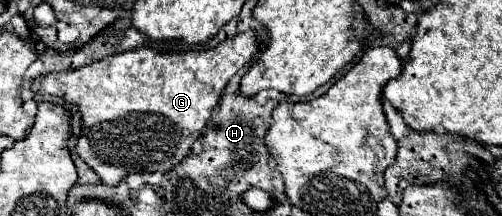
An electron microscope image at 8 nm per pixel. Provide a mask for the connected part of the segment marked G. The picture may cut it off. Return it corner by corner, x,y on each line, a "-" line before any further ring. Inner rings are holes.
253,31
239,33
221,45
207,51
183,51
183,53
159,53
151,47
141,47
125,53
111,55
75,71
49,73
37,77
31,83
33,93
55,95
77,107
83,121
83,133
77,139
79,157
99,175
101,183
117,185
131,173
167,173
179,161
183,161
193,141
205,129
213,107
217,105
229,79
259,51
259,41

